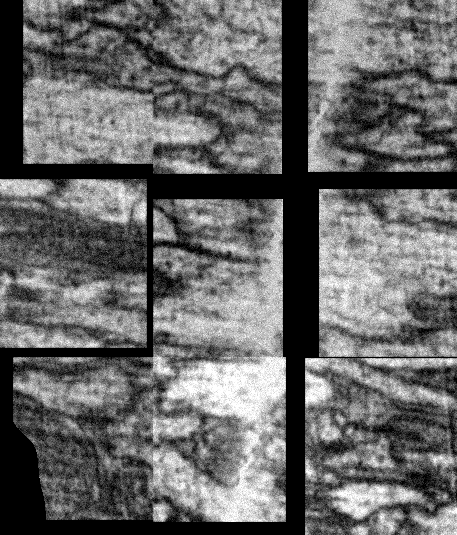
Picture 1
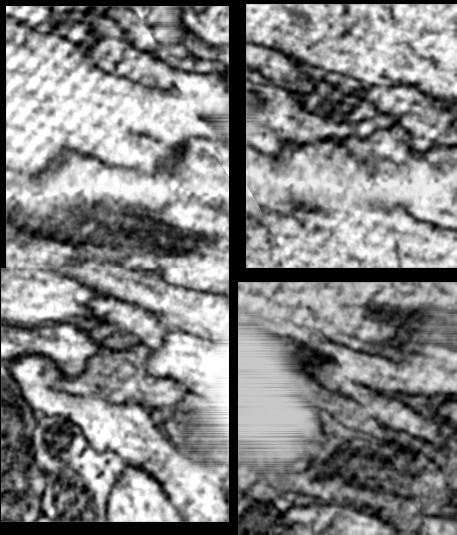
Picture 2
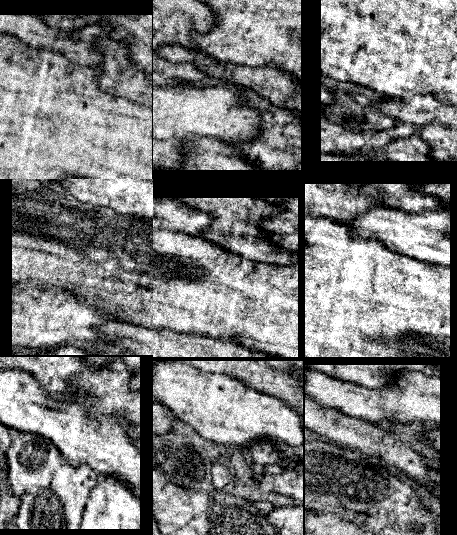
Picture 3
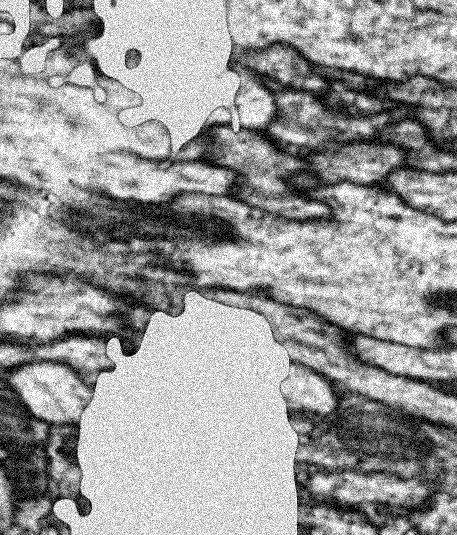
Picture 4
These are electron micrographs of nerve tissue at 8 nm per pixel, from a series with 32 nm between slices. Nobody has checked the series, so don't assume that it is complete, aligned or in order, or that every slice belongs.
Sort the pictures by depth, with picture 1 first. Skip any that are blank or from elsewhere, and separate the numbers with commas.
1, 2, 3, 4

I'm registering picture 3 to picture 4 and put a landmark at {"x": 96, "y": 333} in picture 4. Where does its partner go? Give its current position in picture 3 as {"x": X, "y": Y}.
{"x": 87, "y": 345}

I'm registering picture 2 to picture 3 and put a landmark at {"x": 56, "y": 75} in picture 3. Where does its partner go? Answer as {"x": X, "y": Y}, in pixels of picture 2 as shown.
{"x": 60, "y": 55}

